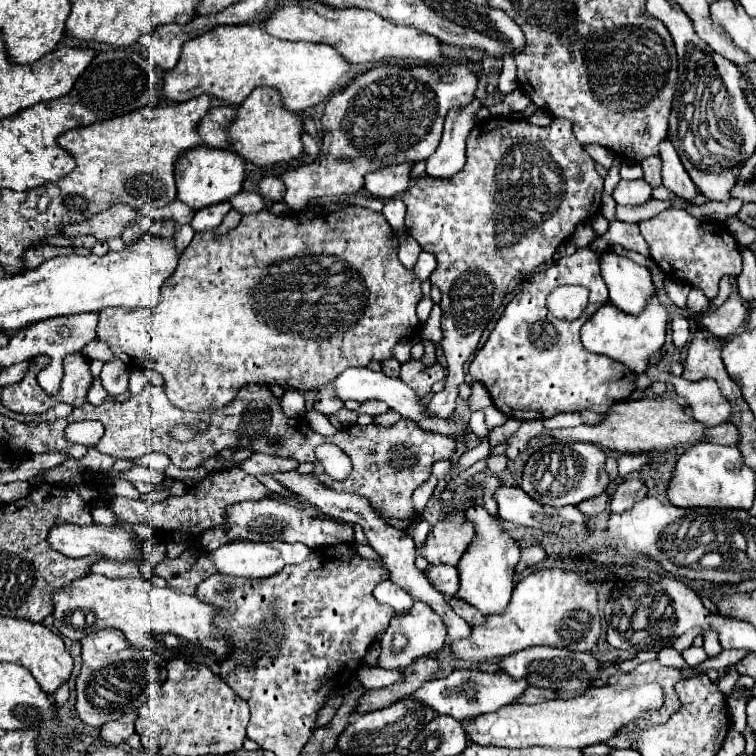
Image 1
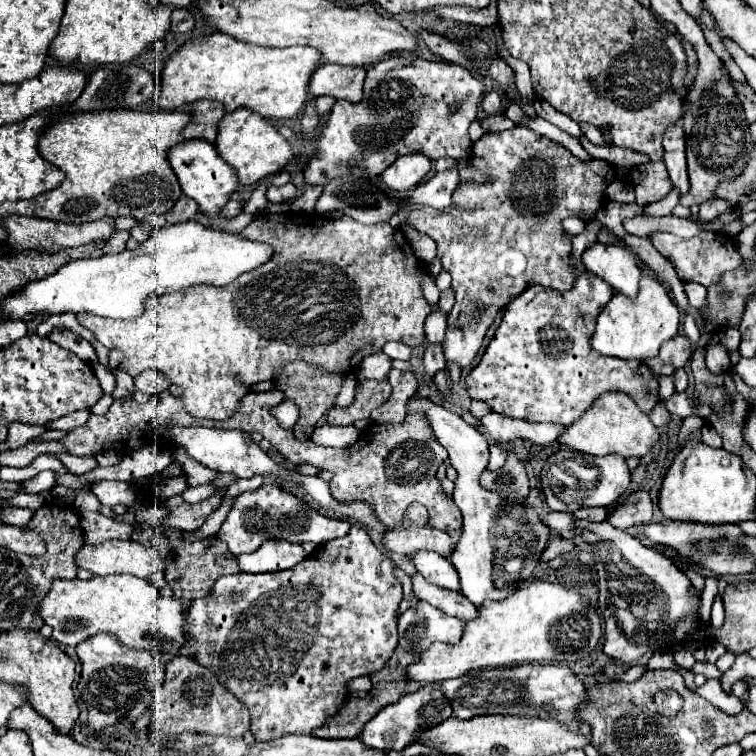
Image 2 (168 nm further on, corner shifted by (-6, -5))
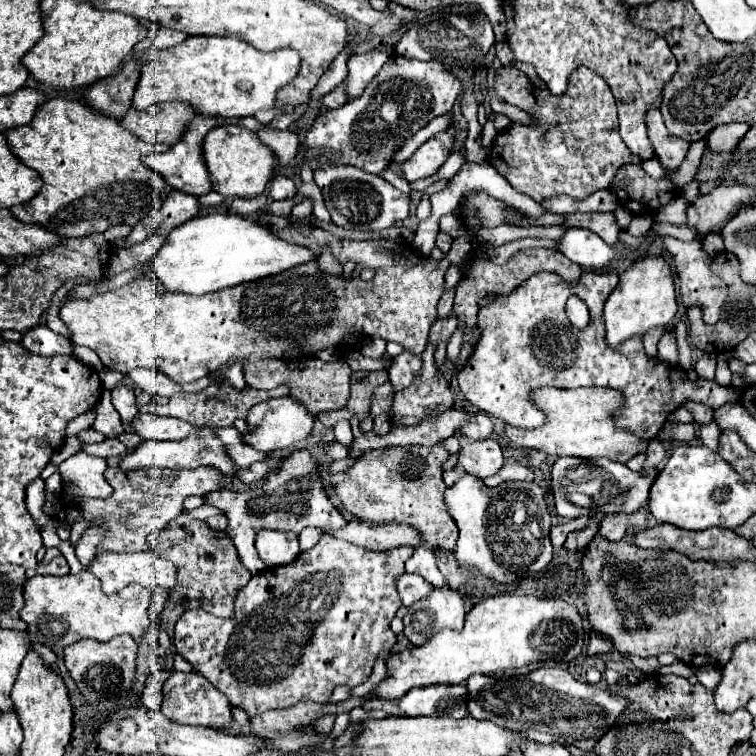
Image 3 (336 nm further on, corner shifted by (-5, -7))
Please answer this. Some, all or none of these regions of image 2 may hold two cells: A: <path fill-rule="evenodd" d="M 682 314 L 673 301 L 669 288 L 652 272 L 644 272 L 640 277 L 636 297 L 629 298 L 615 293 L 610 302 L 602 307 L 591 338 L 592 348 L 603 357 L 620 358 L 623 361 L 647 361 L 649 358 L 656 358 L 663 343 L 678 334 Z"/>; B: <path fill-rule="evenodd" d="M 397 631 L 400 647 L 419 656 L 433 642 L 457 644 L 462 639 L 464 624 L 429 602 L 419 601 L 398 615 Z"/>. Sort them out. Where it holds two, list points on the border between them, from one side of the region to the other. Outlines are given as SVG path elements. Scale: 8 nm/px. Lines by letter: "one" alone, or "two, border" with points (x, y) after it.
A: one
B: one

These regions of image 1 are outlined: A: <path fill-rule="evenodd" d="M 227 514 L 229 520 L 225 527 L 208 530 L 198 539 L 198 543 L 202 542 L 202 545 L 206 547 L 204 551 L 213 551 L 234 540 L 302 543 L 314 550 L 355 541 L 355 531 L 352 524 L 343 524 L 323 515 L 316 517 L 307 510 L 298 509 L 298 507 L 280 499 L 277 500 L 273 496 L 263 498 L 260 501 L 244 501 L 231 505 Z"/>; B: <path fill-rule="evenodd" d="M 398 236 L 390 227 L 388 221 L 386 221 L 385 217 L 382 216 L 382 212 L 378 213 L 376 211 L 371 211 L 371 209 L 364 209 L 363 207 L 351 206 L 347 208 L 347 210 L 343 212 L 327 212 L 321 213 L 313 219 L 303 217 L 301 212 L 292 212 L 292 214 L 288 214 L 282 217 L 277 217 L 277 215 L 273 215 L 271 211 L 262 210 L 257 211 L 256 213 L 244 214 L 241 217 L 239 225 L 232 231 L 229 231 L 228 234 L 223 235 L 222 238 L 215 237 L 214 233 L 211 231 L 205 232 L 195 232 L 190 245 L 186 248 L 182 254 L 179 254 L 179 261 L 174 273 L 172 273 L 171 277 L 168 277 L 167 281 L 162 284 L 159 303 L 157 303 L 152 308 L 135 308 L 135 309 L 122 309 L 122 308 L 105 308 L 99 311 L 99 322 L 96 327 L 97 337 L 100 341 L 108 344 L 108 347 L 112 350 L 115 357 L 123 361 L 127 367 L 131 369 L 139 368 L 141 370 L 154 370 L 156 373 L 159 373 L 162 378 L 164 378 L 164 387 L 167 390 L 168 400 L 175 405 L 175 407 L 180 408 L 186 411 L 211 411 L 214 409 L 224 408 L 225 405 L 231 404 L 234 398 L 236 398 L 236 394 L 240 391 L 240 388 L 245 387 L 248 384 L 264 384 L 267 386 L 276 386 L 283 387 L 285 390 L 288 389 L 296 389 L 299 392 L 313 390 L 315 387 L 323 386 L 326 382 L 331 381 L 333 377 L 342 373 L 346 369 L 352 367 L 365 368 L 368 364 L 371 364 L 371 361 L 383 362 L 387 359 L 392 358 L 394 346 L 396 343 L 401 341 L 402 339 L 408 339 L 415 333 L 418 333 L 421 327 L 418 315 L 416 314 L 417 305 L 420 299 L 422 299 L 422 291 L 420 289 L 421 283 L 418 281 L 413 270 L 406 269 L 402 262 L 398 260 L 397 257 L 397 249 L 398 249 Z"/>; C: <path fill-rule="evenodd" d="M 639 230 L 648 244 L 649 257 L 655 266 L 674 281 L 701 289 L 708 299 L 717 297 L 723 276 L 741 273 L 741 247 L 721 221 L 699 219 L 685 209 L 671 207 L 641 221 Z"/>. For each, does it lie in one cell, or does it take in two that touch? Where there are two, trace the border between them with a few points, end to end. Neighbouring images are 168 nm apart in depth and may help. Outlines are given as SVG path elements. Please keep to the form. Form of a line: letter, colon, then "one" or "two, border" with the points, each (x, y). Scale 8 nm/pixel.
A: one
B: one
C: one

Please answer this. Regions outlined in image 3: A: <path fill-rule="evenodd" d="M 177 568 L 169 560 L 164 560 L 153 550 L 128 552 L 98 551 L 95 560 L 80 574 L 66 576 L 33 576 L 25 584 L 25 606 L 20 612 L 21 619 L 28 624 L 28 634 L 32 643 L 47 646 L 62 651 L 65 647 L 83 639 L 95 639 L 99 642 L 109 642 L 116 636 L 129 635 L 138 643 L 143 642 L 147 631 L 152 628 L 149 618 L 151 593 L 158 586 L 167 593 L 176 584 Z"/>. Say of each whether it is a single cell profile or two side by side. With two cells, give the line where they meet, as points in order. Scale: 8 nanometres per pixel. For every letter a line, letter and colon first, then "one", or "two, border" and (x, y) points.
A: two, border (85, 569), (100, 582), (106, 593), (118, 591), (132, 582), (141, 583), (151, 591)

